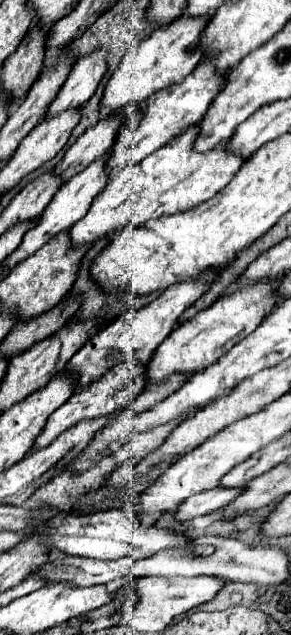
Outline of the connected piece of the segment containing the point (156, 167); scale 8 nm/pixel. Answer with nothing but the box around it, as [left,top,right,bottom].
[69,122,243,246]

